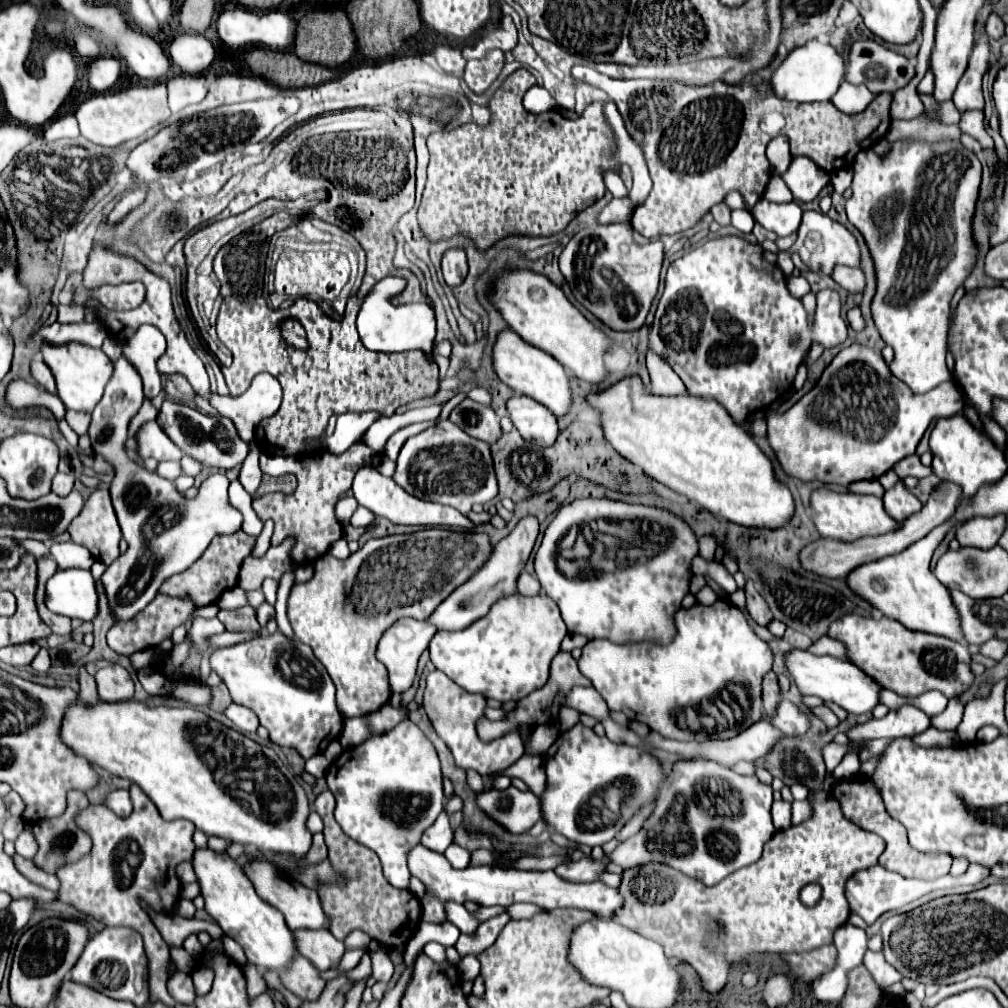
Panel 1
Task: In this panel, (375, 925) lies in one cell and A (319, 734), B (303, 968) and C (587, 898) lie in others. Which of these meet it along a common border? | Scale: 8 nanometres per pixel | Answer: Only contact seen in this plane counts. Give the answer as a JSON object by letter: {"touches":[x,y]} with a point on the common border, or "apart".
{"A":"apart","B":"apart","C":{"touches":[421,909]}}

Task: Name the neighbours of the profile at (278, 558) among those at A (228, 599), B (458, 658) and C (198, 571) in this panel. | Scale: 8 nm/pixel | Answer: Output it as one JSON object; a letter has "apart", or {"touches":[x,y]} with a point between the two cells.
{"A":{"touches":[242,588]},"B":"apart","C":{"touches":[240,568]}}

